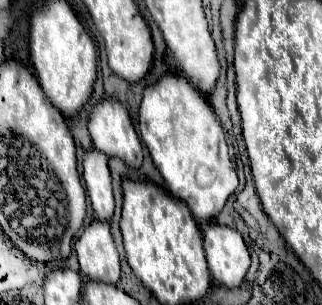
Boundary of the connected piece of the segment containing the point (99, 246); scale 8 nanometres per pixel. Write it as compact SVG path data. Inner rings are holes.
M94 220L86 226L74 248L82 276L106 284L120 282L120 258L108 222Z

